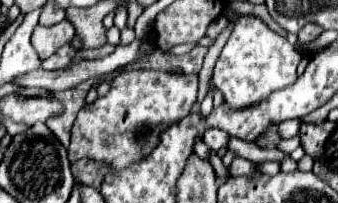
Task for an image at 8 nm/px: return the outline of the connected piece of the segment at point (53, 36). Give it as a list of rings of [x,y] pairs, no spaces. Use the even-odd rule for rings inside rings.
[[[62,21],[56,23],[52,27],[42,27],[38,25],[32,33],[32,45],[38,51],[38,55],[42,59],[48,59],[50,55],[54,55],[66,41],[70,41],[74,37],[74,27],[70,21]]]

